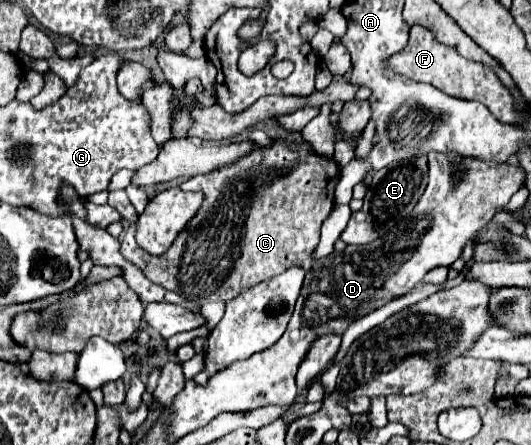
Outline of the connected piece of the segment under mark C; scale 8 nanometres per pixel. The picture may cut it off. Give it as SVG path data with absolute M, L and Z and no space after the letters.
M277 140L273 146L261 146L249 158L241 158L233 166L225 166L221 170L189 178L181 184L183 190L201 190L205 194L205 202L199 210L199 216L211 218L221 216L221 222L189 222L173 246L161 254L151 256L145 254L133 238L133 226L137 228L138 215L133 204L127 198L125 190L109 192L109 206L113 206L123 218L129 220L131 228L121 240L121 254L125 260L133 262L151 282L159 286L171 286L173 292L179 296L193 300L193 302L209 302L209 300L229 300L241 294L247 288L253 288L265 280L271 280L285 272L291 266L299 266L309 270L313 264L313 252L319 244L321 224L329 216L335 204L335 184L339 178L339 168L331 158L323 158L313 152L309 144L291 144Z

